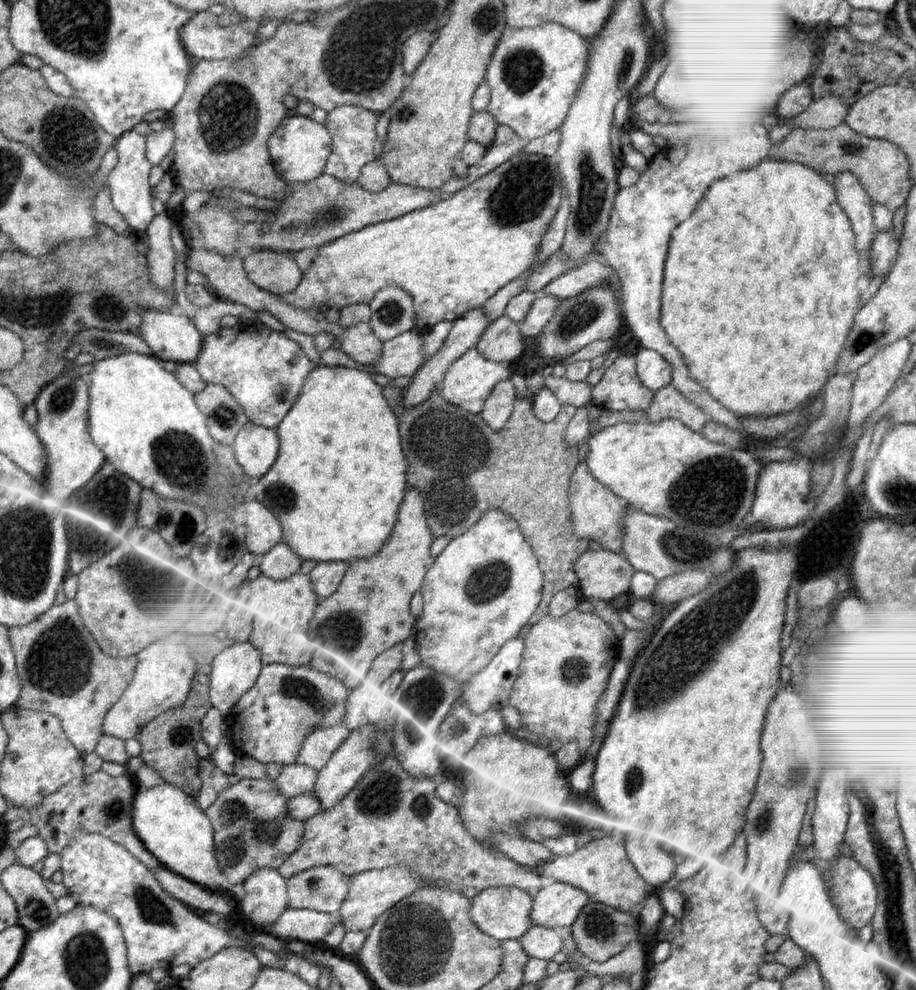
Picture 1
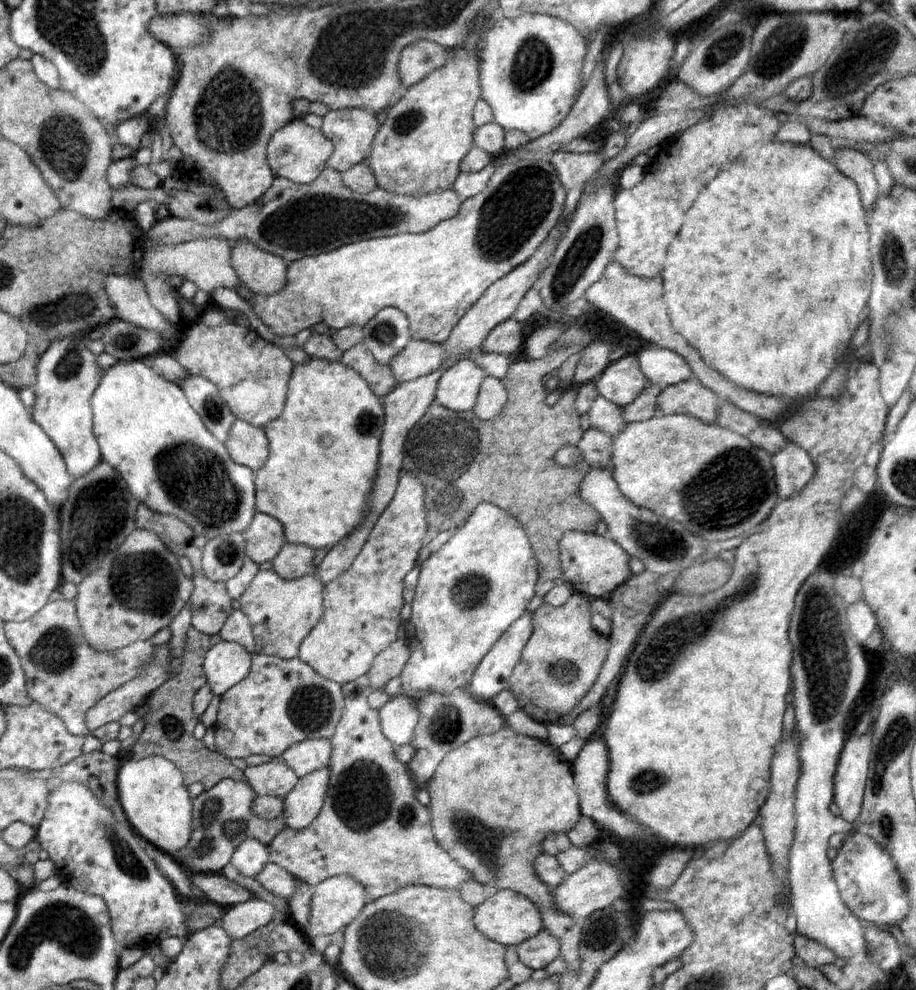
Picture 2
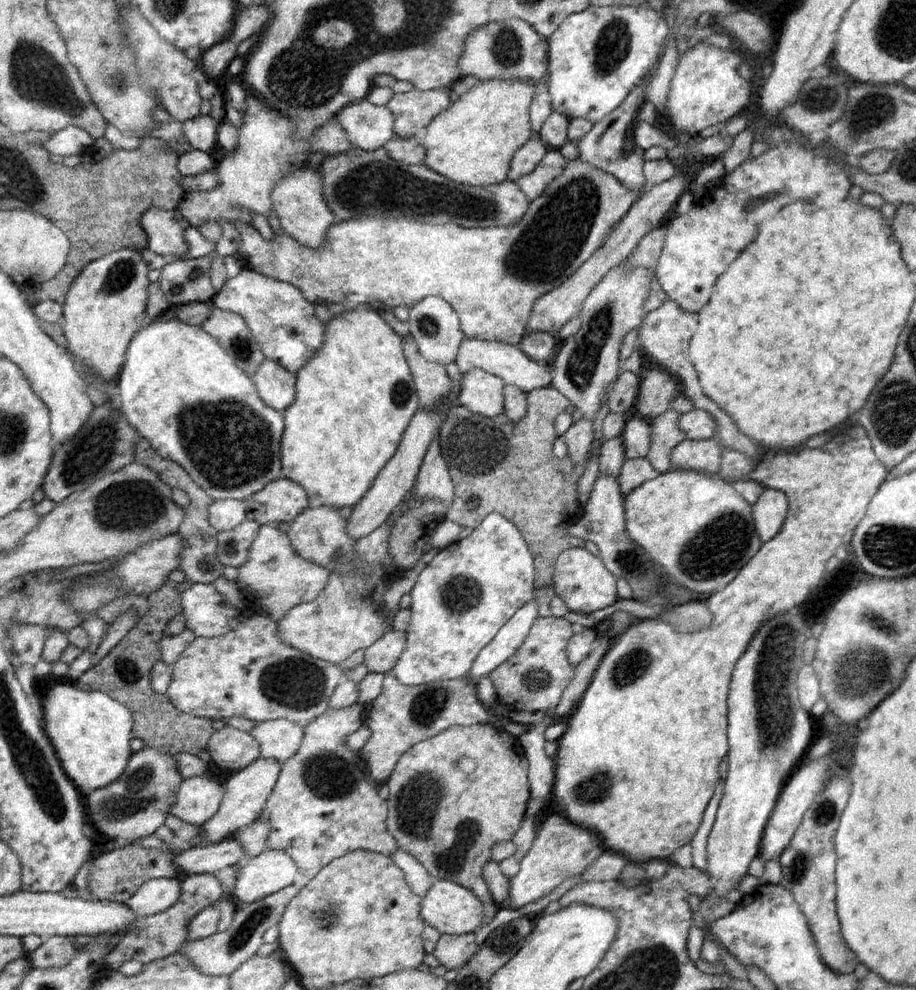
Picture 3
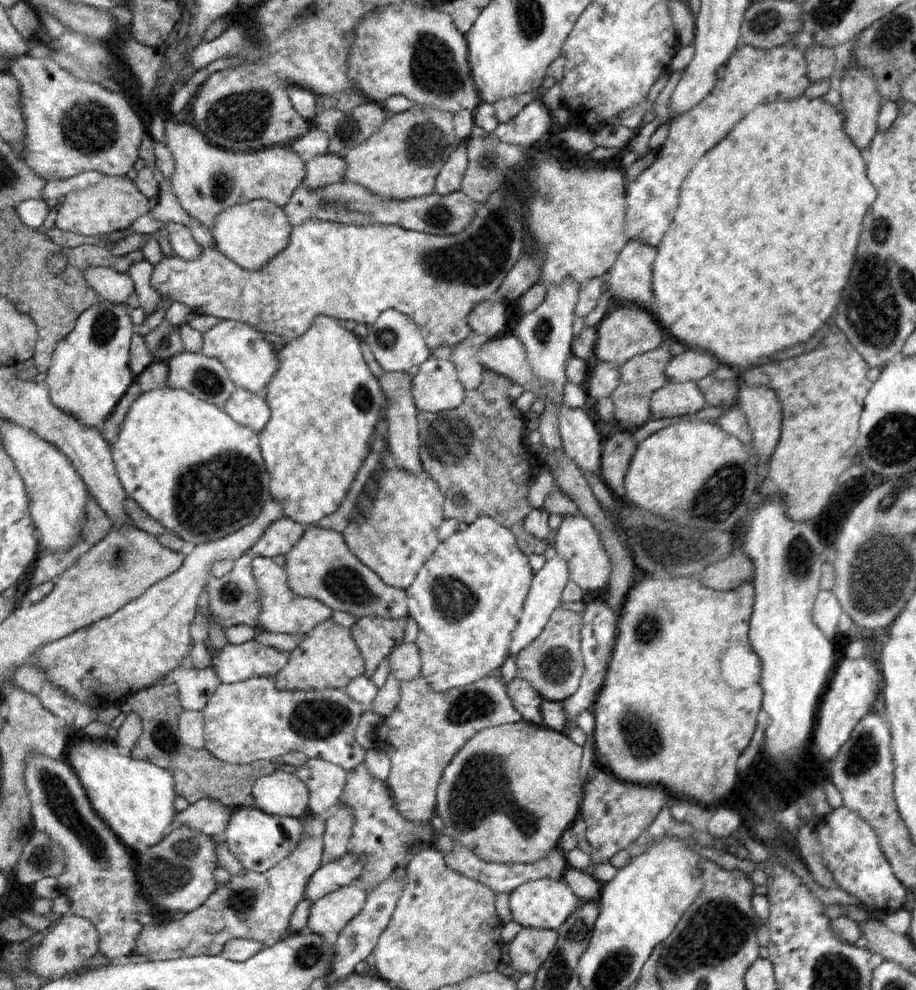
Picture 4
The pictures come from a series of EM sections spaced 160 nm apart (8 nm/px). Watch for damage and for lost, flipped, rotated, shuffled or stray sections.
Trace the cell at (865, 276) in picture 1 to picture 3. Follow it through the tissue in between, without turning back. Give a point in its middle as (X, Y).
(913, 230)

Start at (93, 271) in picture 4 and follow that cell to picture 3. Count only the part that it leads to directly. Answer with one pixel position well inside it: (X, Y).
(165, 228)

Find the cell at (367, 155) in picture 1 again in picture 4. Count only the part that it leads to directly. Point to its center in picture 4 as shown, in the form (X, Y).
(346, 129)

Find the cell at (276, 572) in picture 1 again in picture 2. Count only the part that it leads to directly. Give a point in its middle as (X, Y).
(295, 561)

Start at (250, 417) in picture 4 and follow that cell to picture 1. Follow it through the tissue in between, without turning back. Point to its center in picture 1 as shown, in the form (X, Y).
(257, 450)

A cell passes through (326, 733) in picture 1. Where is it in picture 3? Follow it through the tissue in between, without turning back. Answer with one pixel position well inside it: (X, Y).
(281, 740)

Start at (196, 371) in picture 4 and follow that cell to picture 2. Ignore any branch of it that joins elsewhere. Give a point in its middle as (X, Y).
(216, 416)

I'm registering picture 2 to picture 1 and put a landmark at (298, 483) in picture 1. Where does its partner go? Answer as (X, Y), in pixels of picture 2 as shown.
(296, 491)

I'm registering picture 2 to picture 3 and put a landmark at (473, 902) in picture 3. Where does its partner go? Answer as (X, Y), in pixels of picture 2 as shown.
(548, 910)

